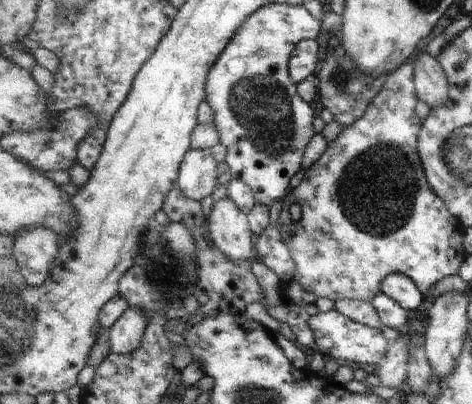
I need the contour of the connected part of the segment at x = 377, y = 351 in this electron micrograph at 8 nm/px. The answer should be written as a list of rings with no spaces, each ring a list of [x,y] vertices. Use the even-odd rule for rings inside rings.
[[[335,308],[311,316],[309,324],[314,332],[317,348],[324,356],[336,358],[336,360],[348,360],[348,362],[356,362],[356,364],[360,362],[360,364],[378,366],[379,362],[388,354],[390,344],[382,330],[376,330],[376,328],[346,318]]]

